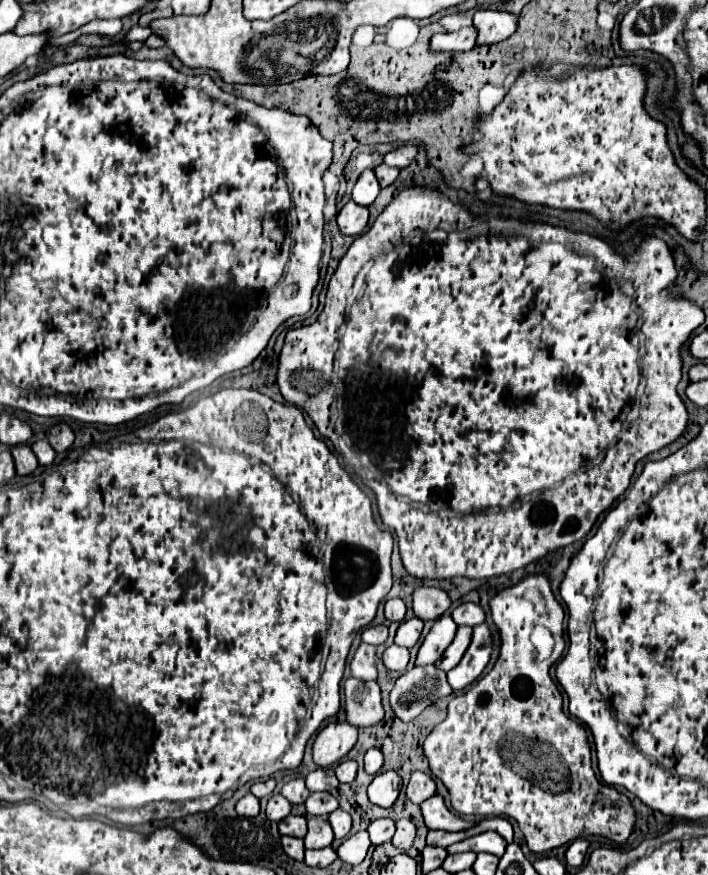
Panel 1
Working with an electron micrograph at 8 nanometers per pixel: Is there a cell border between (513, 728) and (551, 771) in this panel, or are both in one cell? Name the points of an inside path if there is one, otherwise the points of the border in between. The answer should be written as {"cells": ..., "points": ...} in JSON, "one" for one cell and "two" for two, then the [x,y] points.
{"cells":"one","points":[[526,755]]}

